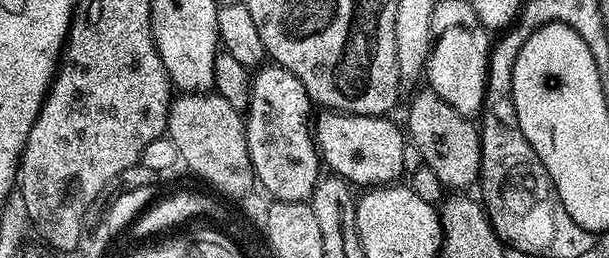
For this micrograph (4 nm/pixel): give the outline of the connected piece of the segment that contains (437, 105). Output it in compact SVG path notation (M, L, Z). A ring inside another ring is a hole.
M423 88L408 108L406 124L409 141L422 154L424 166L436 172L445 189L466 190L466 187L479 181L479 168L482 165L481 133L469 117L452 109L434 91Z

